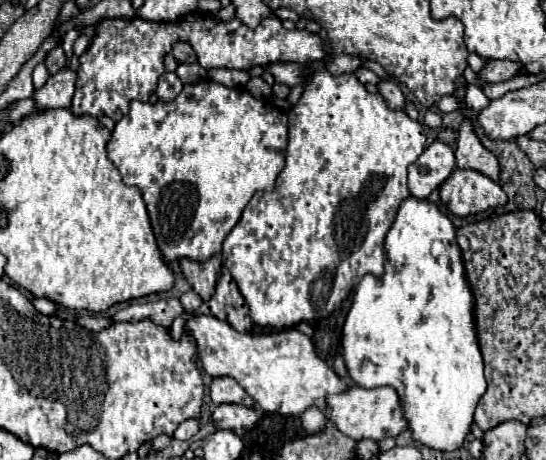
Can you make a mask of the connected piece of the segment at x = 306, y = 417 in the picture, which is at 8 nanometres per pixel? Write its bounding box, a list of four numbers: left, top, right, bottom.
[300,407,326,435]

